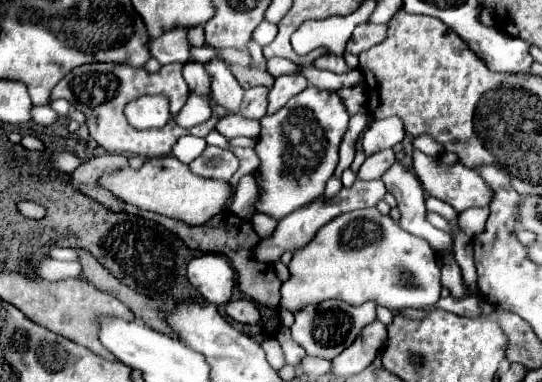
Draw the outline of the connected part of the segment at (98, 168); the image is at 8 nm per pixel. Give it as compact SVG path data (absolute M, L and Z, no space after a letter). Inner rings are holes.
M104 154L104 156L92 158L86 164L82 164L72 174L72 184L82 194L86 194L86 196L102 202L104 206L108 206L114 212L134 212L134 214L140 214L142 212L140 208L122 202L110 190L106 190L106 188L100 186L100 178L106 172L114 172L114 170L122 170L122 168L128 168L128 158L126 156L122 156L122 154Z

